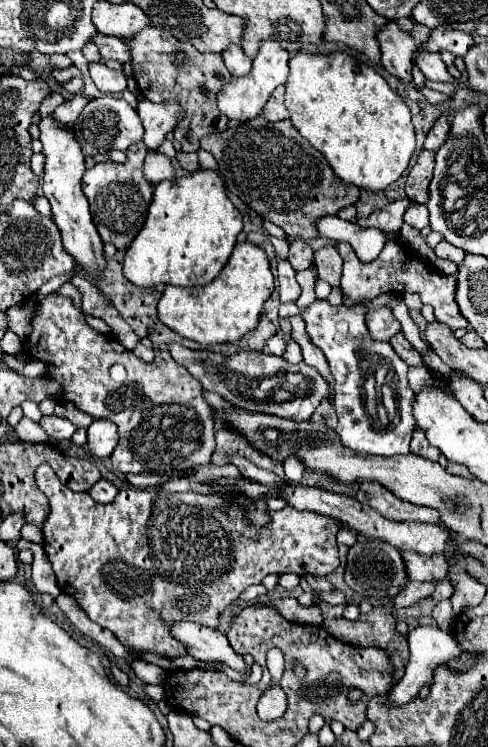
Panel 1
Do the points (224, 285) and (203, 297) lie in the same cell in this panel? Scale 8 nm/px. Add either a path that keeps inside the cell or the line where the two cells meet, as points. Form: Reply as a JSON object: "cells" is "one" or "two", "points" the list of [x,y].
{"cells":"one","points":[[213,290]]}

